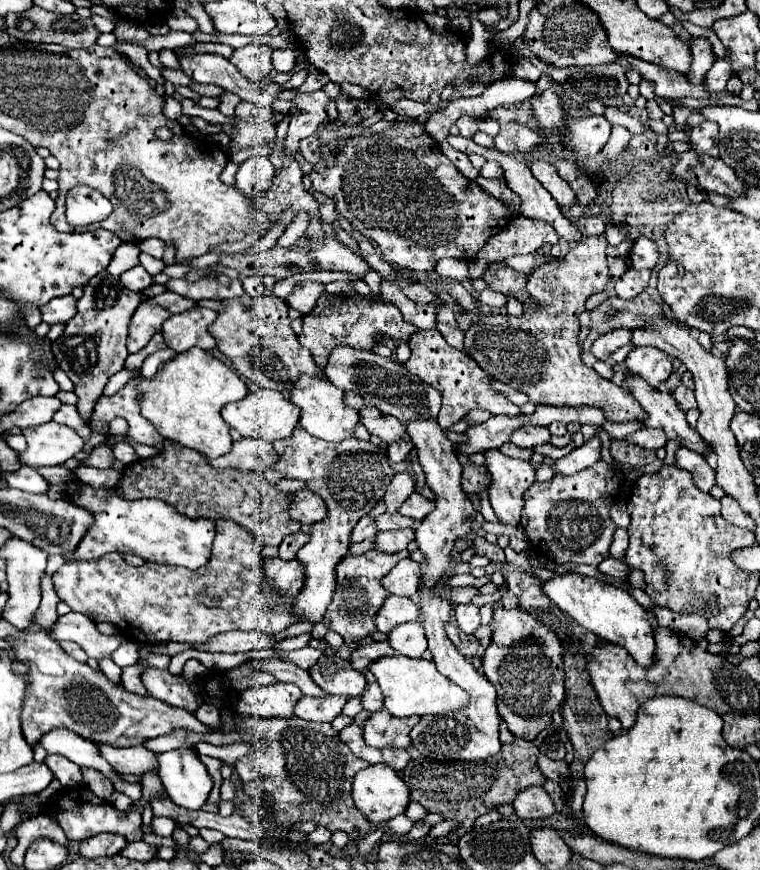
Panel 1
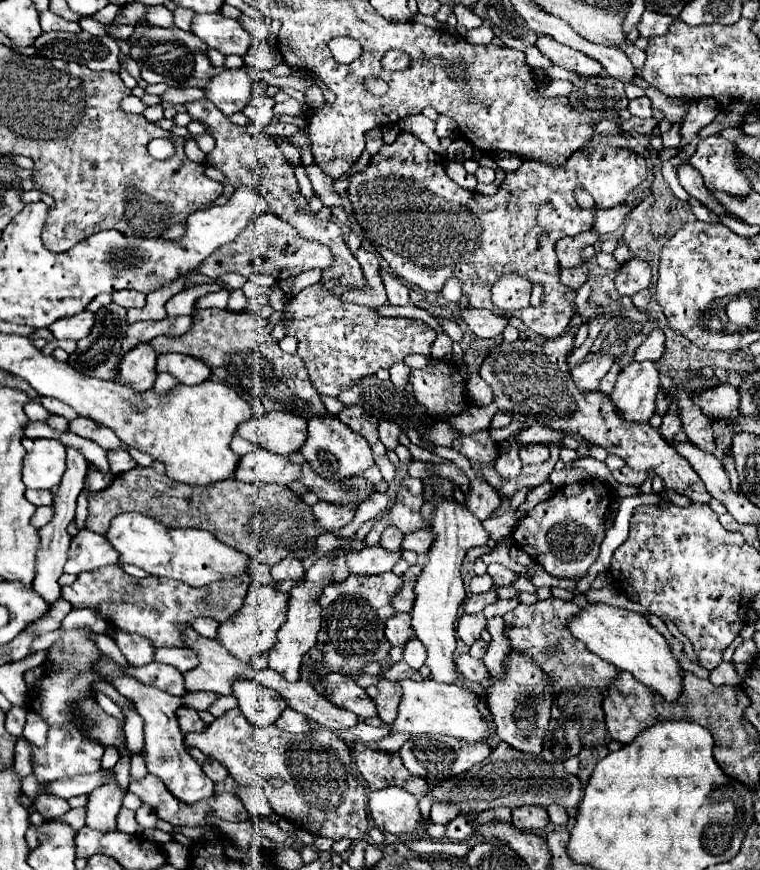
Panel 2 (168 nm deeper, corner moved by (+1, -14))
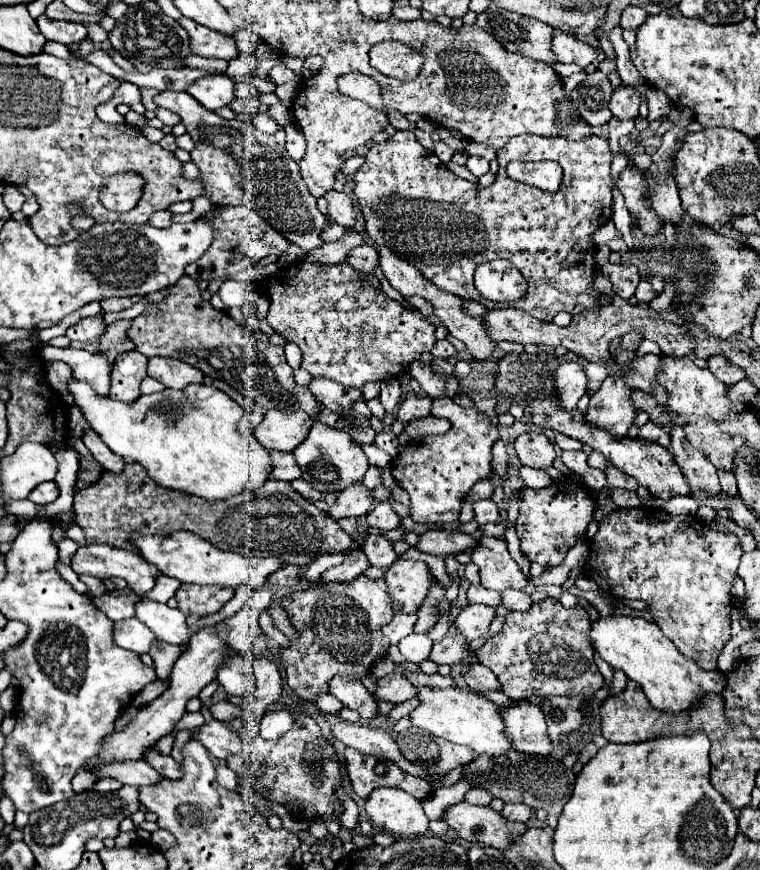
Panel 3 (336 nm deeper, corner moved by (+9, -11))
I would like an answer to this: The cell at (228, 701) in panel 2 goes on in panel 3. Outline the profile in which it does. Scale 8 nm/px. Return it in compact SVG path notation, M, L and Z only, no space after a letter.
M194 712L194 714L184 714L182 720L176 724L176 728L172 730L172 734L176 734L178 730L188 730L188 728L196 728L196 726L202 726L204 724L204 716L202 712Z

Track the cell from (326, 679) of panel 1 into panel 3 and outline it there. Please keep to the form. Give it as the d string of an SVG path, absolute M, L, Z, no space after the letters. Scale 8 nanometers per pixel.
M334 676L334 680L330 680L330 694L338 698L346 708L356 710L362 720L374 718L378 712L374 696L362 686L360 680L354 680L352 676Z

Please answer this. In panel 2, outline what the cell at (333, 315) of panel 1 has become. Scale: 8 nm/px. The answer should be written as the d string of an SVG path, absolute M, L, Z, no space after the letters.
M322 283L310 285L302 289L298 295L290 297L286 301L284 311L286 317L282 319L282 325L286 329L286 335L298 339L298 355L302 357L308 369L314 389L320 395L330 395L330 397L338 397L342 391L356 385L362 377L376 375L378 369L390 369L394 363L404 361L404 357L410 353L422 353L428 357L430 347L436 339L436 331L422 321L404 319L404 317L382 317L372 307L342 301L338 295L330 293Z

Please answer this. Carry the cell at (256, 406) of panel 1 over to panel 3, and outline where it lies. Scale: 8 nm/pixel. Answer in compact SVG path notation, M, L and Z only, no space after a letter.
M268 410L264 414L264 420L254 428L256 440L266 450L280 450L280 452L292 452L306 436L312 426L312 418L306 412L282 412L282 410Z

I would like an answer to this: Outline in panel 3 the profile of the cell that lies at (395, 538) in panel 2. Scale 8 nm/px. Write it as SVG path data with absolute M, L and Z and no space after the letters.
M368 534L362 546L364 554L368 556L372 566L380 566L380 568L390 568L390 564L396 560L396 552L392 548L392 542L386 540L384 536L376 536L376 534Z

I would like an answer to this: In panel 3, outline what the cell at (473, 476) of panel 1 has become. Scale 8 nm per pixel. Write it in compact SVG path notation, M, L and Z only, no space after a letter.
M484 498L472 504L474 506L474 520L478 524L486 524L486 522L498 522L500 520L500 512L498 506L492 498Z

